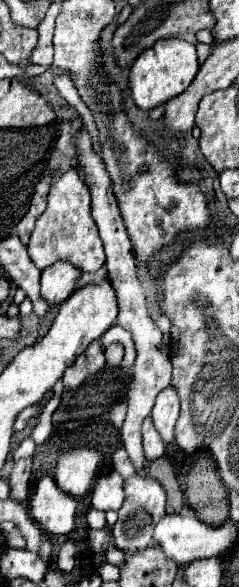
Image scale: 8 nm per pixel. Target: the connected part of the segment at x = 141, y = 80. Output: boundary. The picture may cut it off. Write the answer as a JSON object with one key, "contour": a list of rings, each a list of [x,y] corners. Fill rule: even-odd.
{"contour":[[[164,38],[158,40],[152,48],[144,50],[130,70],[130,86],[132,86],[132,98],[142,110],[152,110],[160,104],[166,104],[170,98],[182,94],[190,82],[194,80],[198,72],[198,56],[196,46],[182,40],[182,38]]]}

